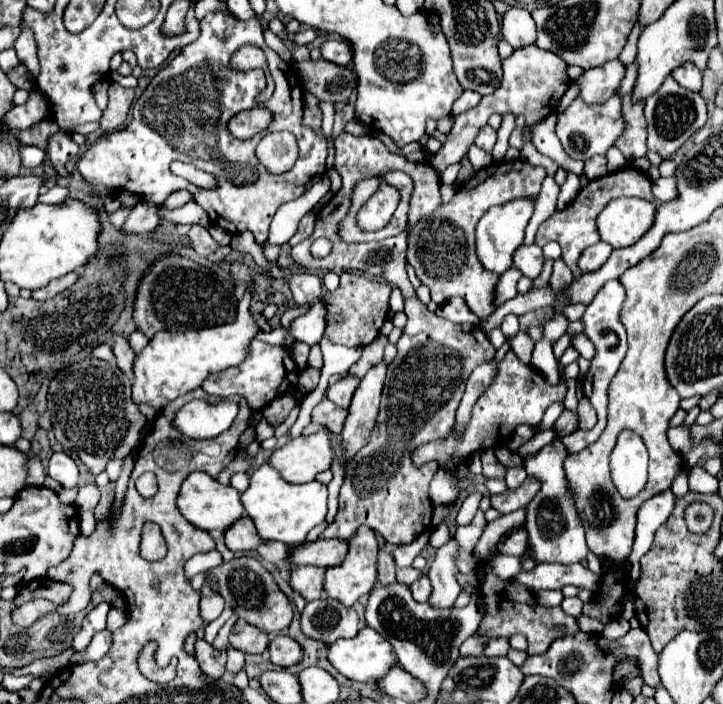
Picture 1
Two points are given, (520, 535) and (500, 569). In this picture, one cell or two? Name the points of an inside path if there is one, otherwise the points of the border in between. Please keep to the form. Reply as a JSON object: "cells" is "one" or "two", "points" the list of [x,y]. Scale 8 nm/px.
{"cells":"two","points":[[503,554],[515,556],[515,558],[518,558],[521,557],[528,550]]}

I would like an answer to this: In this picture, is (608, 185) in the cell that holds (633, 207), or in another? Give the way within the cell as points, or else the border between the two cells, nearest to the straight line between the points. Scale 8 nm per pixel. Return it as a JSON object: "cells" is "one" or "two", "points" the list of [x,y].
{"cells":"two","points":[[600,241],[596,219],[611,203],[611,200],[616,200],[620,197],[637,197],[654,202]]}

